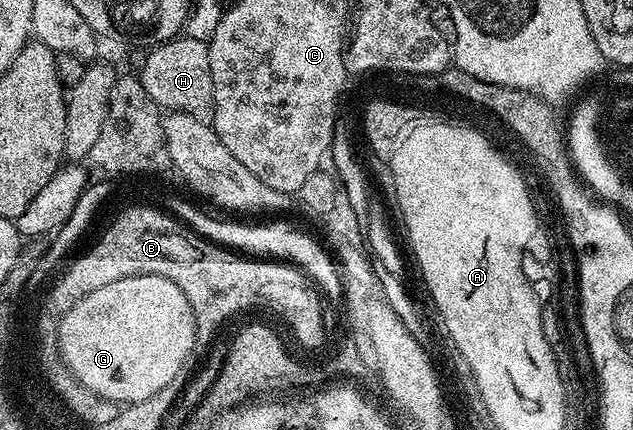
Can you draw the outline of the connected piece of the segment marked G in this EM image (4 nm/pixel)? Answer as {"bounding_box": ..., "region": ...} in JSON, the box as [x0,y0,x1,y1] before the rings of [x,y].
{"bounding_box":[61,275,197,402],"region":[[[158,275],[111,281],[105,291],[91,293],[83,300],[61,327],[65,359],[93,391],[137,402],[159,393],[175,373],[185,371],[185,358],[197,342],[197,322],[183,289]]]}

